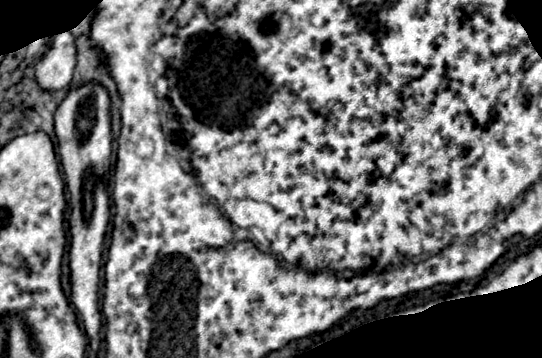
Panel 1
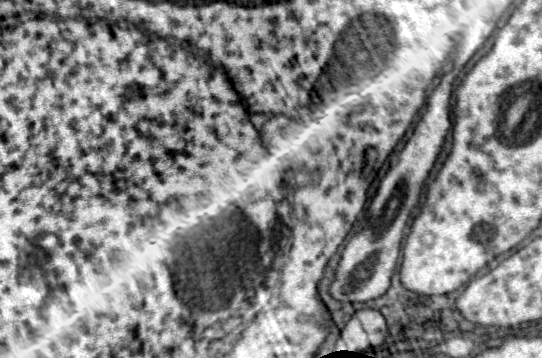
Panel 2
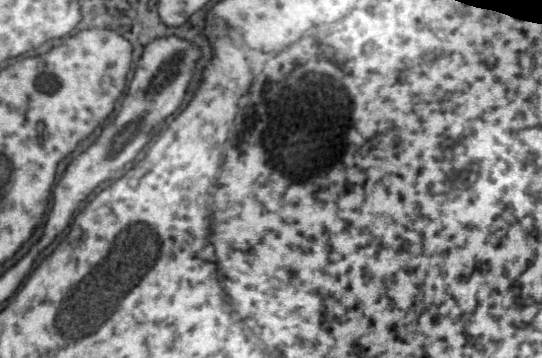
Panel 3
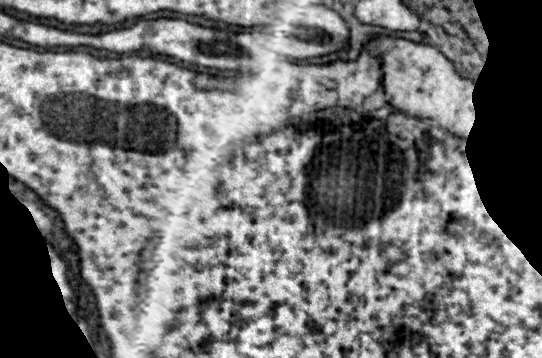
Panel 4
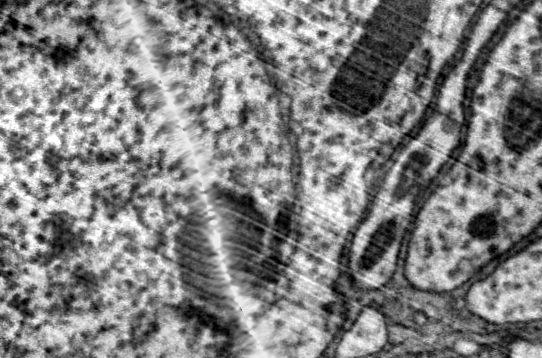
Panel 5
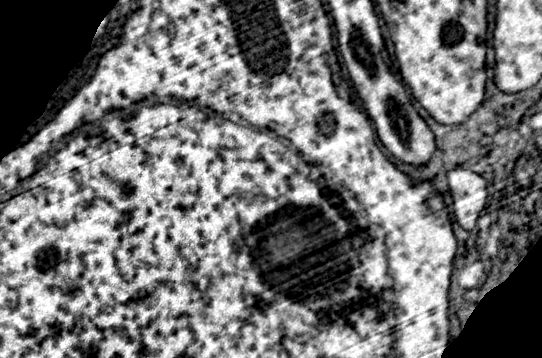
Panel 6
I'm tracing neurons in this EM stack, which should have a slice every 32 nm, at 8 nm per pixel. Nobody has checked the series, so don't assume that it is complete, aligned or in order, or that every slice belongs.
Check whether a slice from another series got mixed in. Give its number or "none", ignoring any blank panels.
none

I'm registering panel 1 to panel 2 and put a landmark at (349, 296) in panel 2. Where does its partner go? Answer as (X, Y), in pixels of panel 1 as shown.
(82, 97)

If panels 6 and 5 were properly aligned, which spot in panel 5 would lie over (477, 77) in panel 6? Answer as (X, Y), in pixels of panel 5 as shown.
(465, 273)

